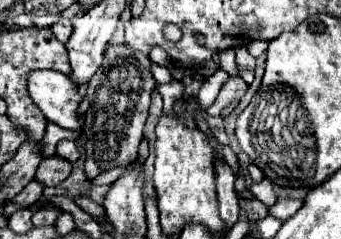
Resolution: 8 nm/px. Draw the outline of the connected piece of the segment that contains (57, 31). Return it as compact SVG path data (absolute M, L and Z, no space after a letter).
M58 20L54 26L52 26L52 32L54 32L54 36L58 38L58 42L62 42L62 44L66 44L68 40L70 40L70 34L72 34L72 24L70 22L66 22L66 20Z

